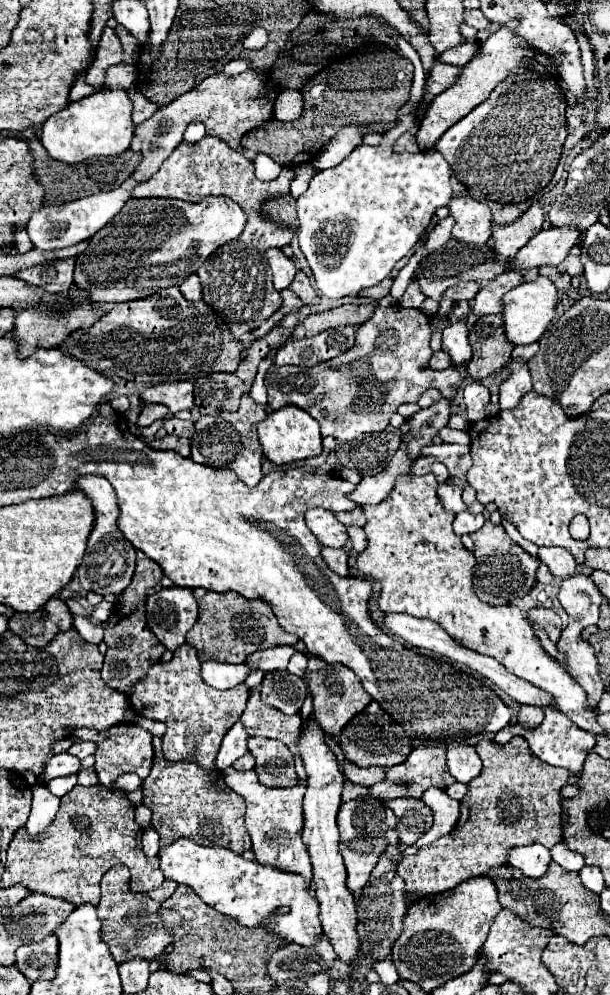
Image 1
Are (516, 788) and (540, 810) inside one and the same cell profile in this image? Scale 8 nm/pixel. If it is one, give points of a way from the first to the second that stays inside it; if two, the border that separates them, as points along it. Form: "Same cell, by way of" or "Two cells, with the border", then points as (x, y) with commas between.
Same cell, by way of (534, 792)

